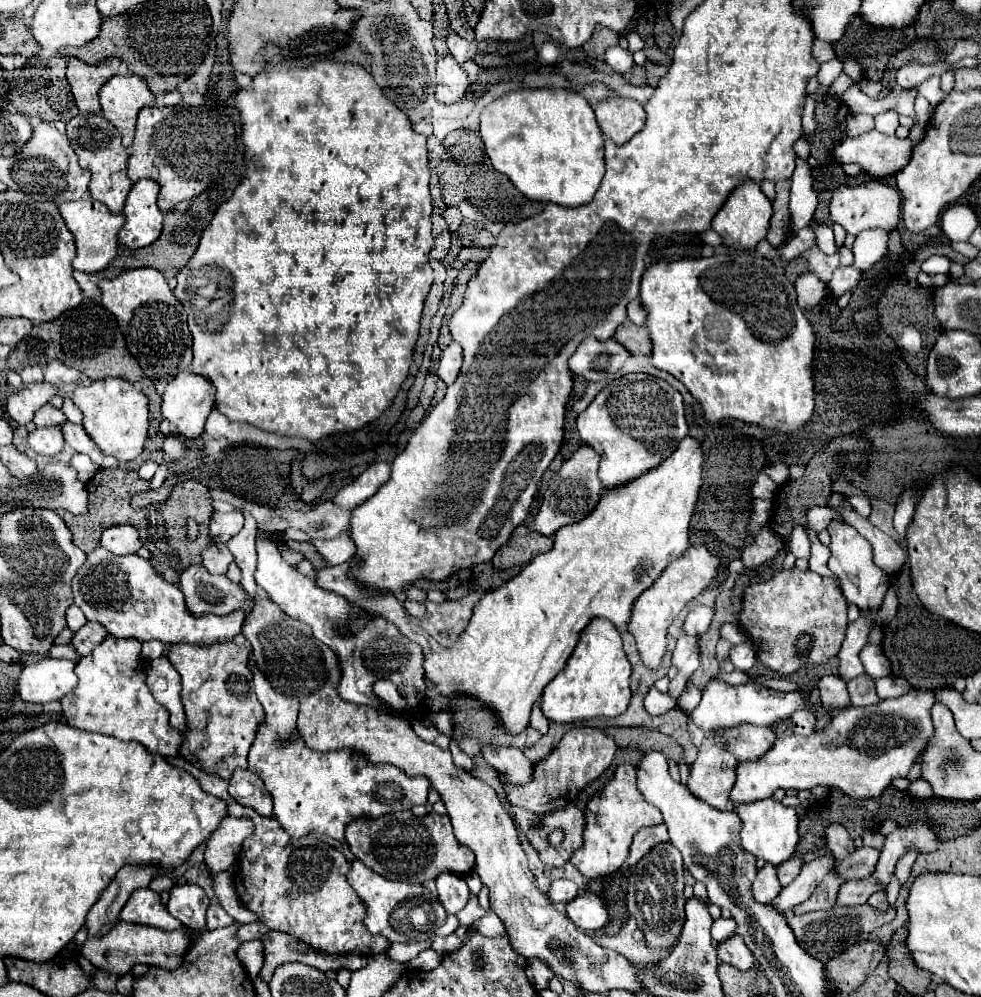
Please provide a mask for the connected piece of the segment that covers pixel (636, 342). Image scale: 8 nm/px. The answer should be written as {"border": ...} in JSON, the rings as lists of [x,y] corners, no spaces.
{"border":[[[625,320],[615,336],[613,336],[619,344],[623,344],[631,354],[641,354],[641,356],[649,356],[651,354],[651,338],[647,328],[639,328],[633,322]]]}

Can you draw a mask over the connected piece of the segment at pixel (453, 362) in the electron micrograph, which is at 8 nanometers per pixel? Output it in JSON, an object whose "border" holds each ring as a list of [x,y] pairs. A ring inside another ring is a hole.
{"border":[[[451,342],[441,354],[439,378],[445,384],[453,384],[457,374],[459,374],[459,370],[461,370],[461,362],[463,362],[463,348],[457,342]]]}

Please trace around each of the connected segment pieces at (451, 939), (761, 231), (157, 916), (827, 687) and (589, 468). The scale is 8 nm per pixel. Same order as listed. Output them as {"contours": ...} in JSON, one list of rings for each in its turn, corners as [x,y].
{"contours":[[[[452,934],[446,937],[435,937],[433,940],[433,950],[439,952],[441,955],[448,954],[449,952],[459,949],[465,941],[456,937],[456,934]]],[[[745,180],[743,184],[737,186],[737,190],[731,190],[727,200],[723,202],[721,210],[715,214],[711,228],[723,238],[727,246],[737,246],[737,248],[755,248],[761,238],[765,238],[767,228],[769,228],[769,218],[771,218],[771,200],[761,192],[759,182],[755,180]]],[[[137,888],[123,906],[119,918],[125,922],[155,926],[159,930],[169,930],[169,932],[183,928],[183,924],[167,912],[159,894],[153,892],[151,888]]],[[[823,676],[819,680],[819,692],[821,692],[821,702],[823,706],[831,708],[833,712],[845,710],[851,706],[851,698],[847,692],[845,682],[839,676]]],[[[587,444],[579,446],[573,456],[561,466],[561,470],[557,472],[559,476],[559,490],[553,494],[553,502],[547,502],[539,508],[535,520],[533,520],[533,528],[539,534],[545,536],[553,536],[553,532],[561,526],[579,522],[581,518],[585,518],[597,504],[603,484],[597,478],[597,468],[599,468],[599,454],[595,450],[591,450]]]]}

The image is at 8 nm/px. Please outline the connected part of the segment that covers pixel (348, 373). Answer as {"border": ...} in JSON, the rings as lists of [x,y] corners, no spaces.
{"border":[[[291,60],[271,62],[269,68],[253,76],[251,88],[235,94],[235,108],[239,112],[241,138],[245,144],[245,178],[233,190],[231,198],[219,204],[211,222],[203,230],[193,256],[175,276],[177,286],[173,288],[173,294],[185,306],[189,316],[187,324],[193,336],[191,370],[215,384],[215,408],[229,420],[249,422],[265,432],[305,440],[321,440],[333,432],[359,430],[383,414],[407,378],[419,336],[423,302],[433,282],[433,272],[427,260],[427,254],[433,248],[433,206],[425,136],[413,130],[409,116],[383,94],[373,80],[373,74],[353,62],[315,60],[305,68],[293,66]]]}

